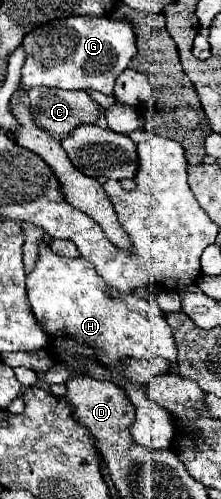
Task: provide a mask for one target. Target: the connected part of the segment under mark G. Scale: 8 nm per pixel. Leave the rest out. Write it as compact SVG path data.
M69 16L43 24L25 36L21 46L25 48L27 58L21 68L19 94L37 86L63 90L91 88L103 94L113 94L117 76L127 68L129 60L137 52L132 26L121 20L93 16Z

